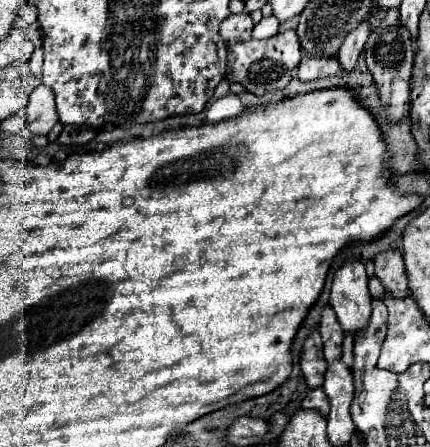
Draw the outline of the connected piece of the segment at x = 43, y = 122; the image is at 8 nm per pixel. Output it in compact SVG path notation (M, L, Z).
M40 85L34 89L30 103L26 107L26 119L28 119L28 129L40 135L48 135L50 129L58 123L54 91L50 87Z

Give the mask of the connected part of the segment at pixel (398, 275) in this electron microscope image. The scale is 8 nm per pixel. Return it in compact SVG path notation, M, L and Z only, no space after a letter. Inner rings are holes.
M388 249L386 253L380 253L374 259L374 265L376 265L376 277L382 281L384 289L392 293L392 297L404 299L408 295L408 279L404 271L402 253L396 249Z

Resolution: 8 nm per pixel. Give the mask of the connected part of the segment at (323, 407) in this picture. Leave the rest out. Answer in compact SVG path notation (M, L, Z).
M310 389L306 399L302 401L302 409L316 409L320 411L324 417L328 417L328 411L330 411L330 403L328 403L328 397L324 393L324 389Z

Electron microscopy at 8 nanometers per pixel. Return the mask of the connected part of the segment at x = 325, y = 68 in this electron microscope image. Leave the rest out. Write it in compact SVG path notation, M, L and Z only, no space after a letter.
M304 53L300 65L298 65L298 79L300 81L312 81L318 77L336 75L340 71L338 57L326 57L326 55L308 55Z

